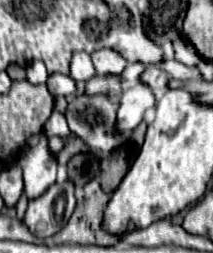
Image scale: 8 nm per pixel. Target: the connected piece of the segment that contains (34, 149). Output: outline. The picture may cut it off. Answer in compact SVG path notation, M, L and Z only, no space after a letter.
M44 134L30 136L26 142L26 150L22 150L18 164L24 170L24 192L28 200L42 196L56 180L56 158L48 150L48 142Z

